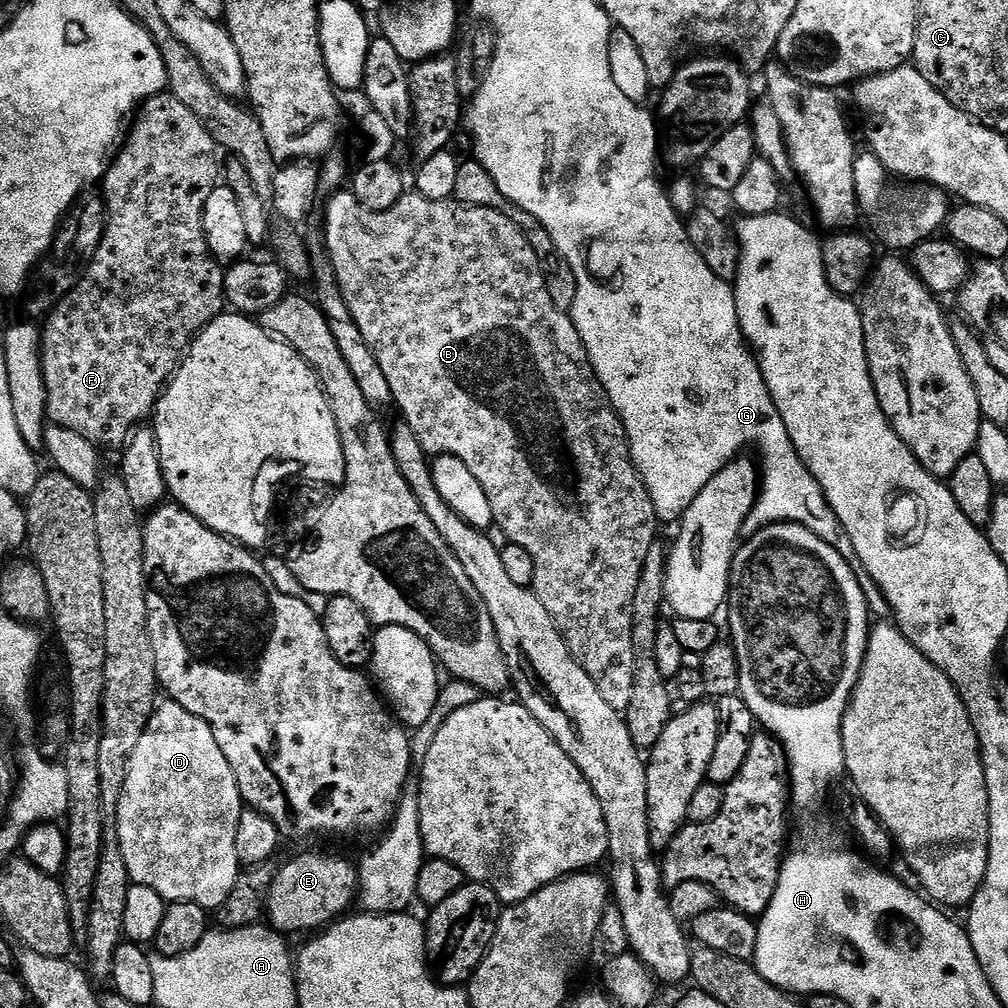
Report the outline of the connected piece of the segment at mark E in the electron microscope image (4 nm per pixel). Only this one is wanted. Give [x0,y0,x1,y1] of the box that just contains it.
[266,852,359,934]

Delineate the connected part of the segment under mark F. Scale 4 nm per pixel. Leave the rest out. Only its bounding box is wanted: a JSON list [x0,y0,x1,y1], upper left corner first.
[40,94,225,450]

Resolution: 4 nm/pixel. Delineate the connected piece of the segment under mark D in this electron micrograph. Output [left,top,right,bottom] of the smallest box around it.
[116,699,246,910]

